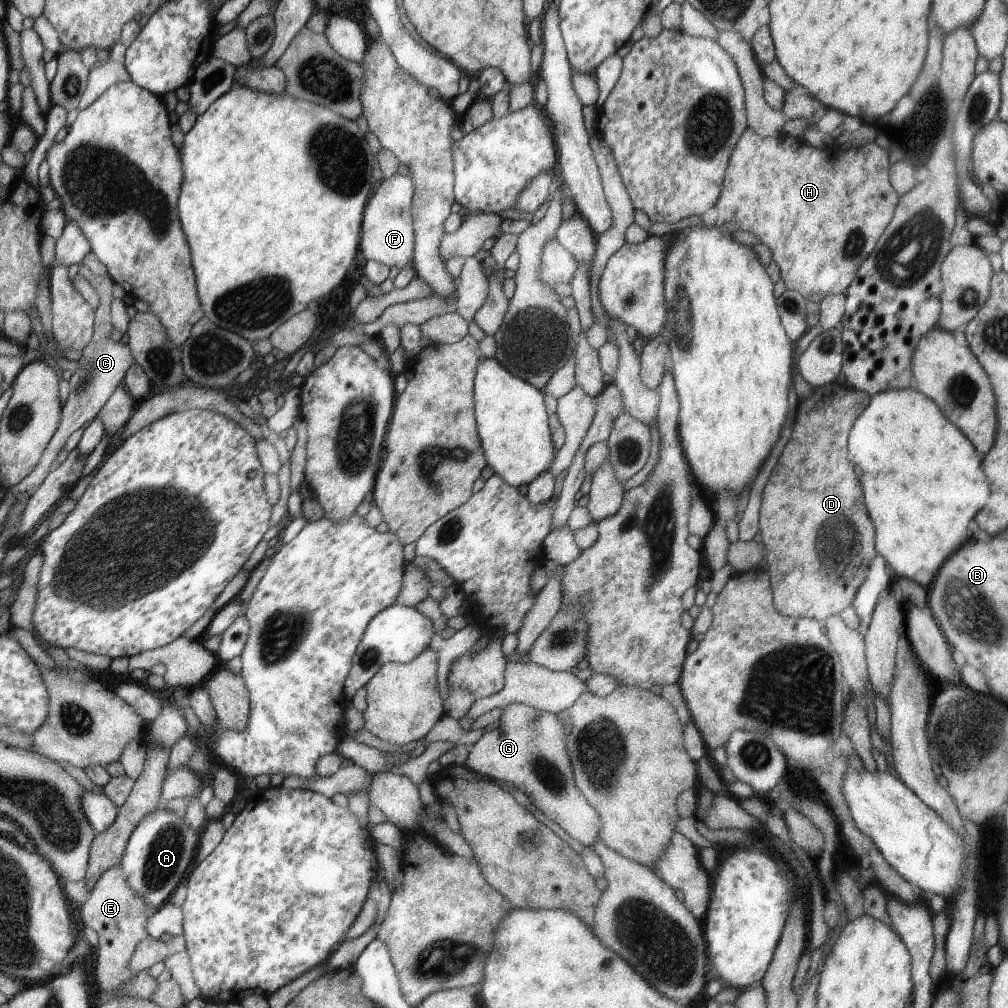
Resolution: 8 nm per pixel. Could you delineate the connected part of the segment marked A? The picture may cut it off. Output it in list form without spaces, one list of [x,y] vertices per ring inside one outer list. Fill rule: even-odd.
[[[163,806],[156,808],[140,821],[128,841],[123,860],[124,870],[128,874],[128,886],[132,886],[132,890],[136,890],[136,894],[140,894],[150,908],[160,906],[188,870],[196,844],[198,836],[192,826],[188,826],[185,817],[178,816]]]

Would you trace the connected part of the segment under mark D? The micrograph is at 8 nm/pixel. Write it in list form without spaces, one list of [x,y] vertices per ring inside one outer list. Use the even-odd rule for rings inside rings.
[[[844,383],[815,387],[814,392],[798,404],[792,436],[762,492],[758,533],[766,551],[775,607],[784,616],[823,621],[849,611],[864,584],[872,558],[878,555],[875,524],[866,512],[859,475],[848,460],[852,426],[870,402],[871,395]]]

